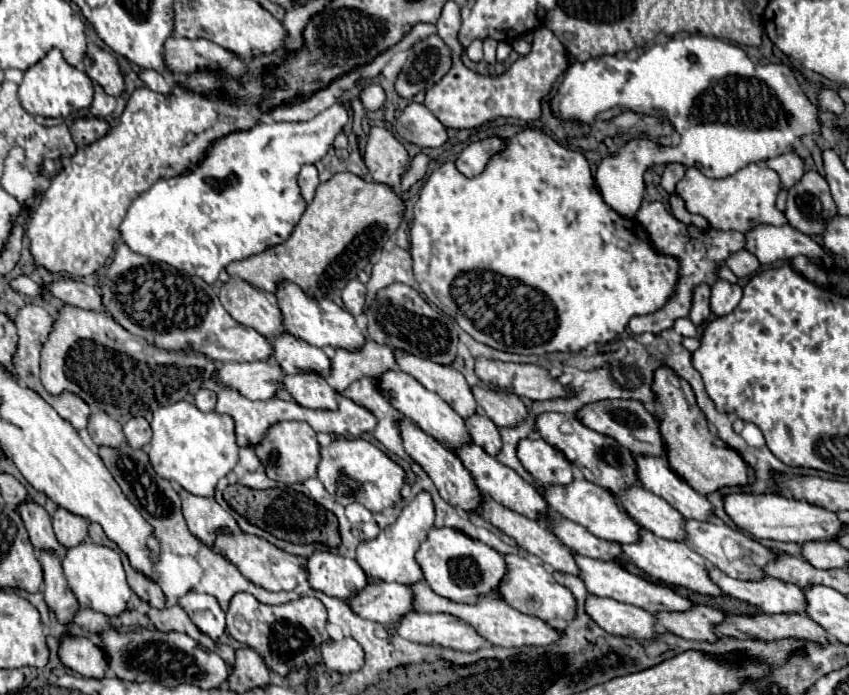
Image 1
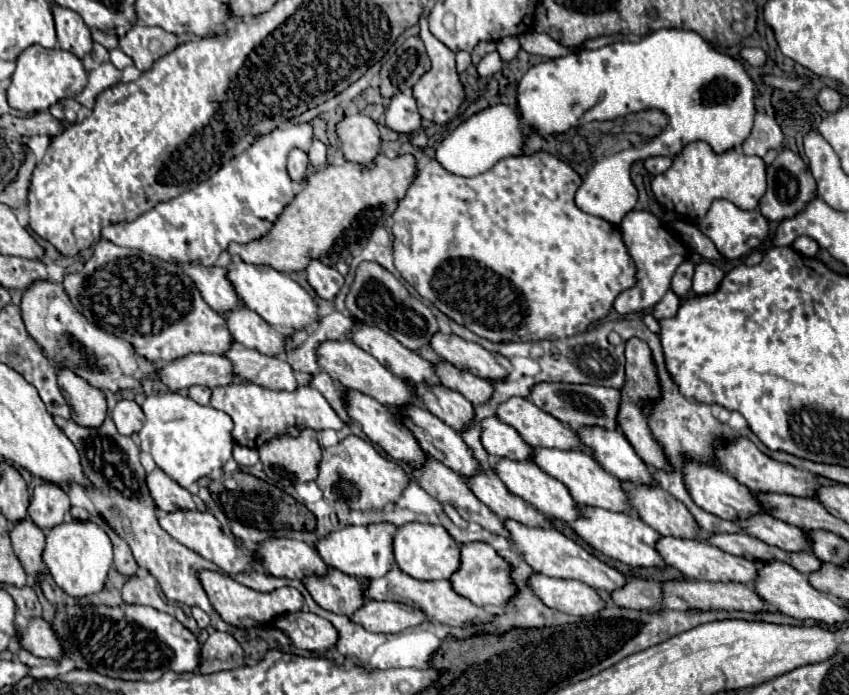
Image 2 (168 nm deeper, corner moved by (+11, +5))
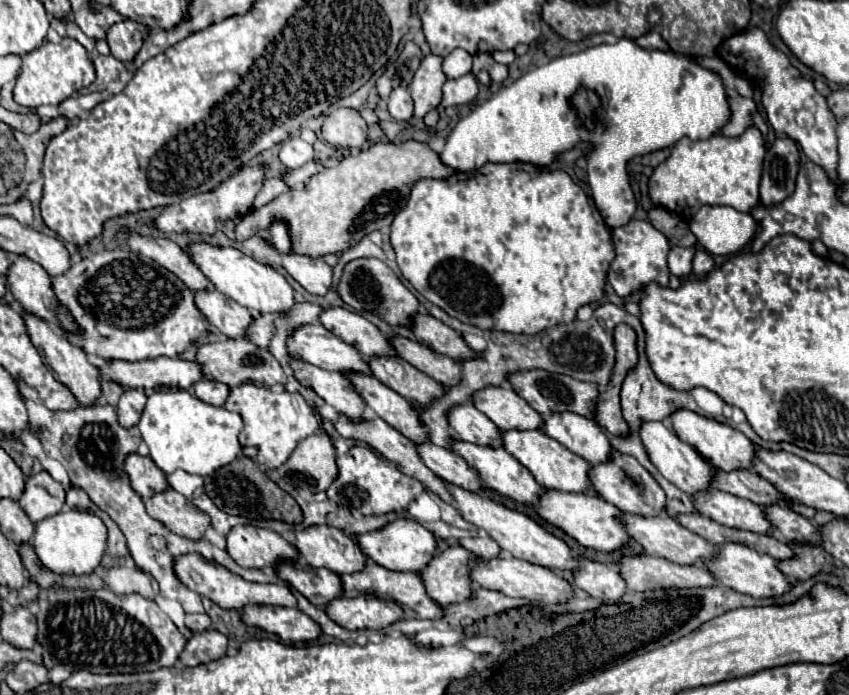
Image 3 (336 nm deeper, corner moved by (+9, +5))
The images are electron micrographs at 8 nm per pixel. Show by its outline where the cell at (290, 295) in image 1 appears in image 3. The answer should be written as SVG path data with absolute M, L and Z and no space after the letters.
M188 243L184 251L196 263L196 267L204 273L204 277L226 297L232 301L256 309L260 313L286 313L294 305L294 291L286 283L286 279L268 265L254 261L252 257L244 255L236 247L220 247L210 243Z

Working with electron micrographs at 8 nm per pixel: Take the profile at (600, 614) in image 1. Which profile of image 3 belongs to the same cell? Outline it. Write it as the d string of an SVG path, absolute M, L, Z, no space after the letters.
M496 557L496 559L476 559L476 565L470 571L470 581L492 591L500 591L508 597L522 597L538 605L548 605L548 603L566 603L572 597L570 585L554 575L550 569L542 565L534 565L516 557Z

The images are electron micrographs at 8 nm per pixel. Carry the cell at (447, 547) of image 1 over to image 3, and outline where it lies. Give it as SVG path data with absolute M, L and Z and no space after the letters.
M400 517L376 531L370 533L362 533L356 535L356 543L360 545L362 553L372 559L374 563L390 569L390 571L412 571L412 573L420 573L428 561L434 557L436 551L436 537L424 529L420 523Z

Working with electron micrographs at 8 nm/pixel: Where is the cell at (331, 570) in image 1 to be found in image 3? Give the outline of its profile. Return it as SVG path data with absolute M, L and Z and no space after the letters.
M254 525L232 527L226 537L226 551L240 567L256 567L256 569L274 567L280 561L288 561L288 559L298 559L298 549L294 545L290 545L282 535L278 535L270 529L254 527Z

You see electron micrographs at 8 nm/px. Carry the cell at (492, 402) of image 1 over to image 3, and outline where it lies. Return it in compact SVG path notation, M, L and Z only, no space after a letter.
M390 337L388 339L390 345L394 345L396 353L406 359L412 367L416 367L418 371L426 373L428 377L432 377L438 383L444 385L456 385L460 379L460 365L440 353L434 353L430 347L418 343L418 341L410 341L406 337Z

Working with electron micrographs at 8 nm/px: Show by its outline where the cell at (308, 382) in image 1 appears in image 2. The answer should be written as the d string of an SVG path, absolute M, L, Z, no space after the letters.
M238 343L226 353L226 357L232 359L236 375L250 383L256 383L274 391L298 389L298 381L292 367L288 365L288 361L280 357L262 355L256 349L248 349Z

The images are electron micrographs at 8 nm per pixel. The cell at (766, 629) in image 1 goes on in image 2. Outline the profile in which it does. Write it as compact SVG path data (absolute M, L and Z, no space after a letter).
M668 581L664 583L664 605L668 609L676 611L688 611L688 609L724 609L724 611L744 611L744 613L760 613L766 611L764 599L750 587L742 583L708 583L708 581Z

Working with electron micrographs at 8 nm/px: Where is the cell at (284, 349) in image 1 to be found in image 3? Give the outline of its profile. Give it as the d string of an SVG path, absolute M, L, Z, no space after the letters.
M214 287L198 289L194 291L194 303L198 311L226 337L242 337L246 333L246 327L252 321L252 315L246 307L238 305L236 301L230 301L222 293L218 293Z

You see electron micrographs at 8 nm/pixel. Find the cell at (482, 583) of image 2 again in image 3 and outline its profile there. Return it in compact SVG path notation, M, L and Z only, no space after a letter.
M460 545L432 557L430 565L422 569L420 577L426 585L426 595L438 605L450 605L470 599L470 565L474 555Z

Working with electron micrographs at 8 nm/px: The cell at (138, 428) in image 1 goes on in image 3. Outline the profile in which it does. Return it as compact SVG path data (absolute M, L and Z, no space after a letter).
M126 389L118 401L118 421L122 427L132 427L138 423L142 409L146 405L146 395L142 389Z

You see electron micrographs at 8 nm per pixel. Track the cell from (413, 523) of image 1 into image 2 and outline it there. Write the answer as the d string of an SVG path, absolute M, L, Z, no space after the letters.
M386 521L364 525L364 527L350 525L350 527L344 527L340 531L330 533L324 539L320 539L316 543L316 551L328 565L332 565L334 569L340 569L346 575L376 579L376 577L382 577L384 573L388 573L388 569L392 569L396 565L396 561L392 557L392 537L396 535L396 529L398 527L394 523L386 523Z

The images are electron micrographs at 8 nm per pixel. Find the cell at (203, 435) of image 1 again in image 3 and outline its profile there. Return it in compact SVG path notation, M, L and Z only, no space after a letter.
M184 389L152 393L138 421L138 429L150 449L152 461L164 473L182 469L186 473L204 477L214 473L218 467L232 463L242 449L238 443L242 417L224 407L208 405Z

